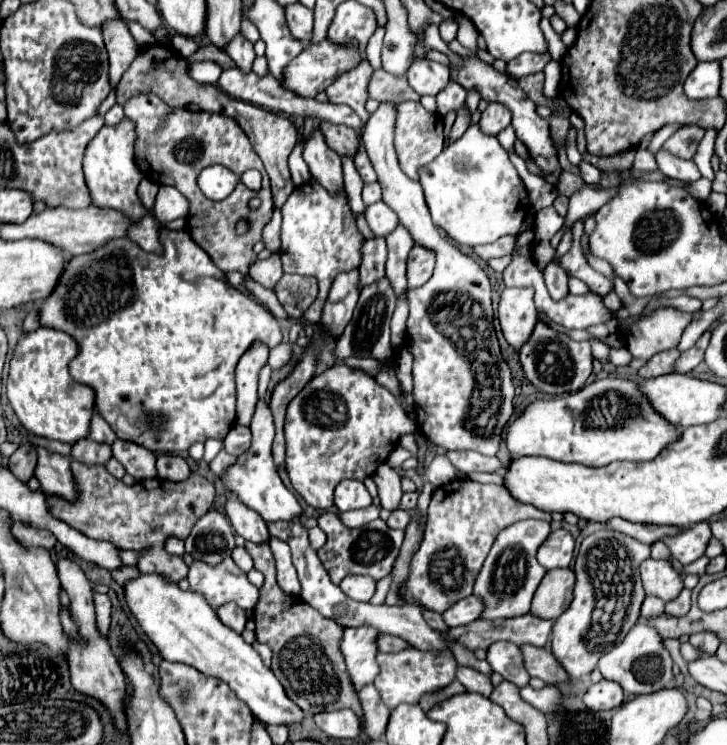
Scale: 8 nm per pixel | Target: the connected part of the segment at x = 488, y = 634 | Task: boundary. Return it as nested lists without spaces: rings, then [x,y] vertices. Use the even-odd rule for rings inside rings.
[[[523,614],[515,618],[501,618],[501,620],[485,620],[479,618],[477,622],[471,622],[469,626],[459,626],[449,630],[451,640],[459,640],[469,650],[475,648],[487,648],[489,642],[507,640],[517,646],[521,644],[533,644],[533,646],[545,646],[549,634],[551,634],[551,620],[537,618],[535,614]]]

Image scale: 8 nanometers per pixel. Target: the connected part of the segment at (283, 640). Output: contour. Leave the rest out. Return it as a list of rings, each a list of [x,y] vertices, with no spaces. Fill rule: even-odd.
[[[245,542],[245,550],[251,554],[255,568],[265,576],[265,582],[259,590],[259,600],[253,610],[253,620],[257,624],[257,640],[267,644],[273,652],[271,670],[277,680],[283,684],[287,696],[309,716],[319,714],[319,710],[341,710],[351,708],[361,716],[361,706],[357,694],[345,678],[345,662],[341,662],[341,652],[337,642],[341,640],[343,626],[335,624],[329,618],[323,618],[313,606],[303,602],[297,596],[285,594],[275,582],[275,558],[267,542],[255,544]]]

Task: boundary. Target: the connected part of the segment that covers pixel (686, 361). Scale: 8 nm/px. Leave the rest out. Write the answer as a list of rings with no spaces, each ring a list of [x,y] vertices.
[[[705,332],[705,334],[697,340],[697,344],[695,344],[693,348],[681,352],[679,360],[673,364],[673,370],[685,374],[685,372],[691,372],[693,368],[697,368],[697,366],[703,362],[703,354],[705,354],[705,348],[707,348],[707,344],[709,344],[709,338],[711,338],[711,334]]]

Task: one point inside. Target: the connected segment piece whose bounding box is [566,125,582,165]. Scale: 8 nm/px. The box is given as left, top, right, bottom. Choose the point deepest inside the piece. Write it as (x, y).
(574, 156)

